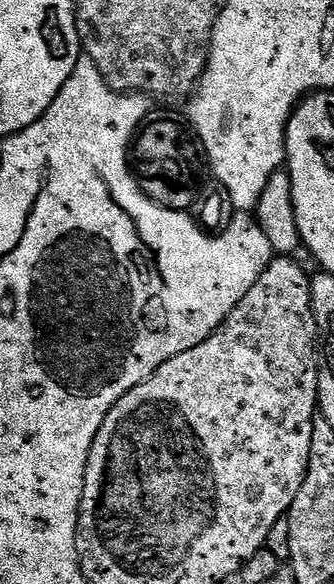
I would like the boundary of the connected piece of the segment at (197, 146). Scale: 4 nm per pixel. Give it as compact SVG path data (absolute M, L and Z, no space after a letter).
M154 109L141 122L131 143L131 169L143 193L168 210L192 211L198 194L207 185L207 159L201 137L188 120L169 110Z

